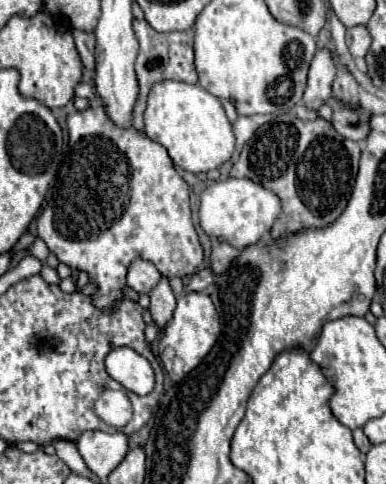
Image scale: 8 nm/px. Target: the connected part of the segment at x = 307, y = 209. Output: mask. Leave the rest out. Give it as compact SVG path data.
M280 114L272 122L260 126L256 134L246 142L238 162L234 164L230 176L234 178L250 178L264 188L276 192L282 200L282 214L272 228L272 238L284 238L294 234L302 226L306 228L322 228L334 222L348 204L348 198L354 188L354 180L358 174L358 160L360 160L360 144L342 138L328 120L300 120L292 114Z

